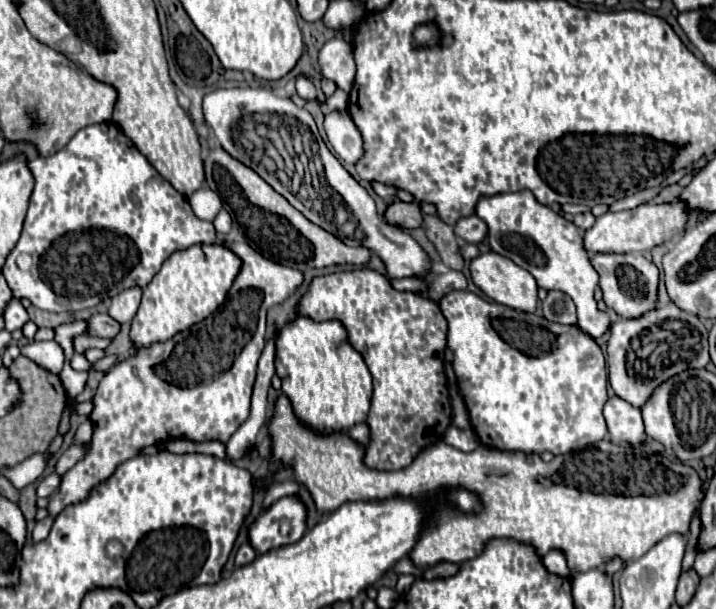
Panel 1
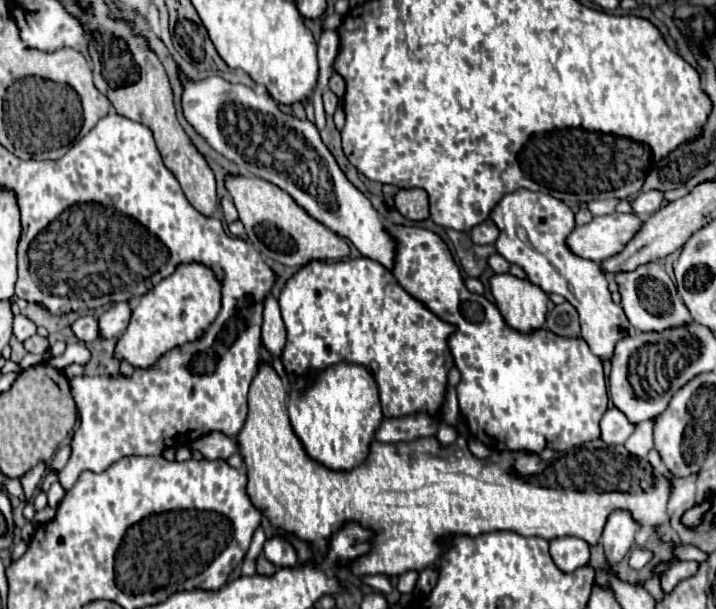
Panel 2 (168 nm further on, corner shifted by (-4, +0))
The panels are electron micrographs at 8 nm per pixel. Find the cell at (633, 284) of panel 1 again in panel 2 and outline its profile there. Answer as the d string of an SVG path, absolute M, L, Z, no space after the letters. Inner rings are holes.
M658 261L640 265L636 271L630 271L630 273L616 273L616 283L620 287L624 313L636 331L660 333L666 329L684 327L694 321L690 317L688 307L684 307L672 279L668 277L668 273L664 271L664 267Z

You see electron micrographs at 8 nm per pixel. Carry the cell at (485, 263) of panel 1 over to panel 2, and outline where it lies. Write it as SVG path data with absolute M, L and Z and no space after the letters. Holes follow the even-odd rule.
M506 273L494 275L490 289L508 327L520 333L532 333L544 327L548 297L538 285Z

